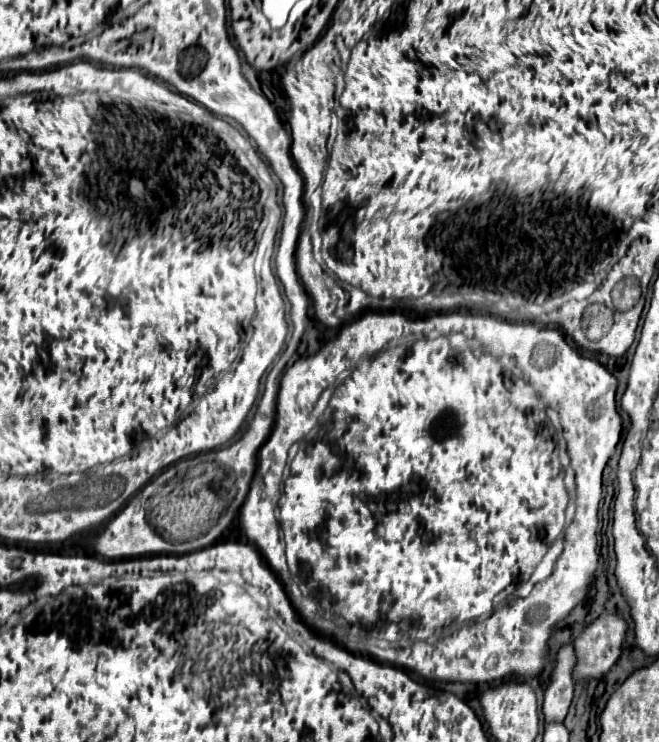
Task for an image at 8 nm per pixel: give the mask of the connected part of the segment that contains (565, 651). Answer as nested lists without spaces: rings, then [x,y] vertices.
[[[564,646],[558,652],[556,658],[556,668],[552,674],[552,682],[544,692],[544,718],[546,722],[564,722],[568,714],[568,706],[572,702],[572,666],[576,662],[576,656],[572,654],[572,646]]]

